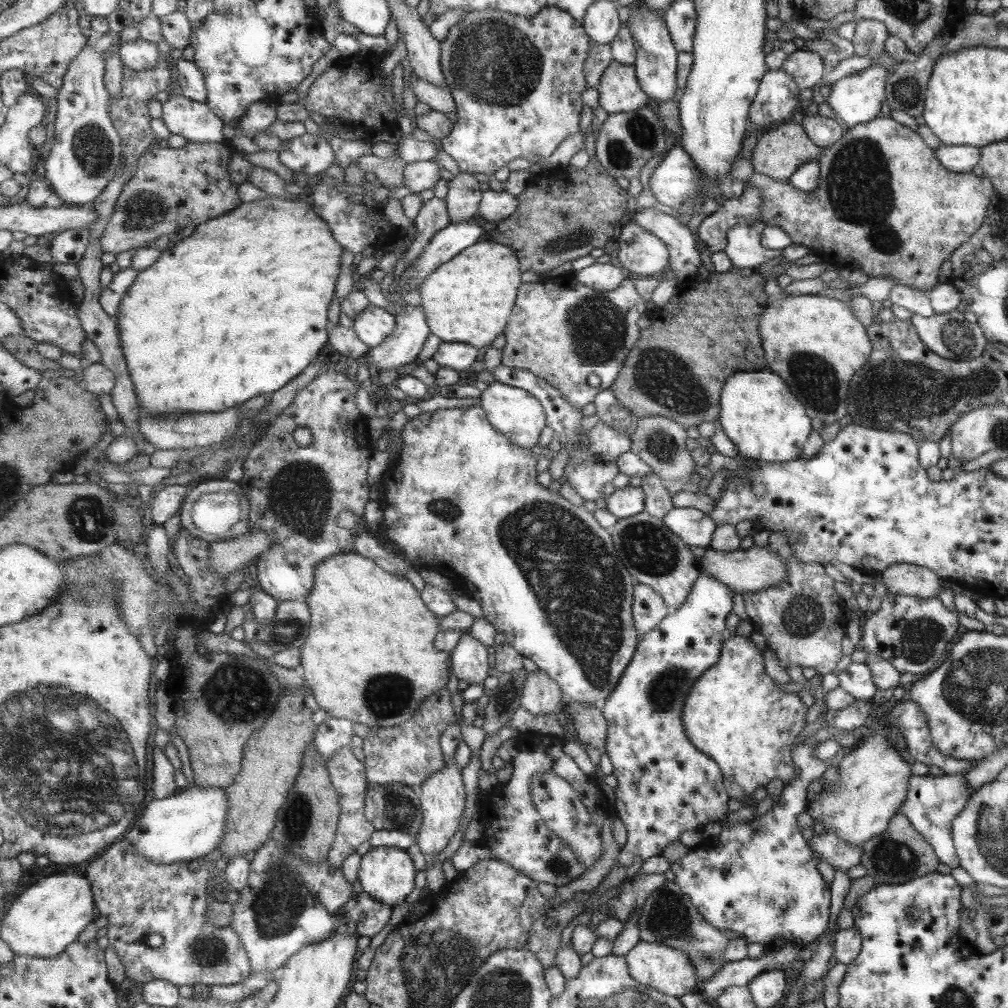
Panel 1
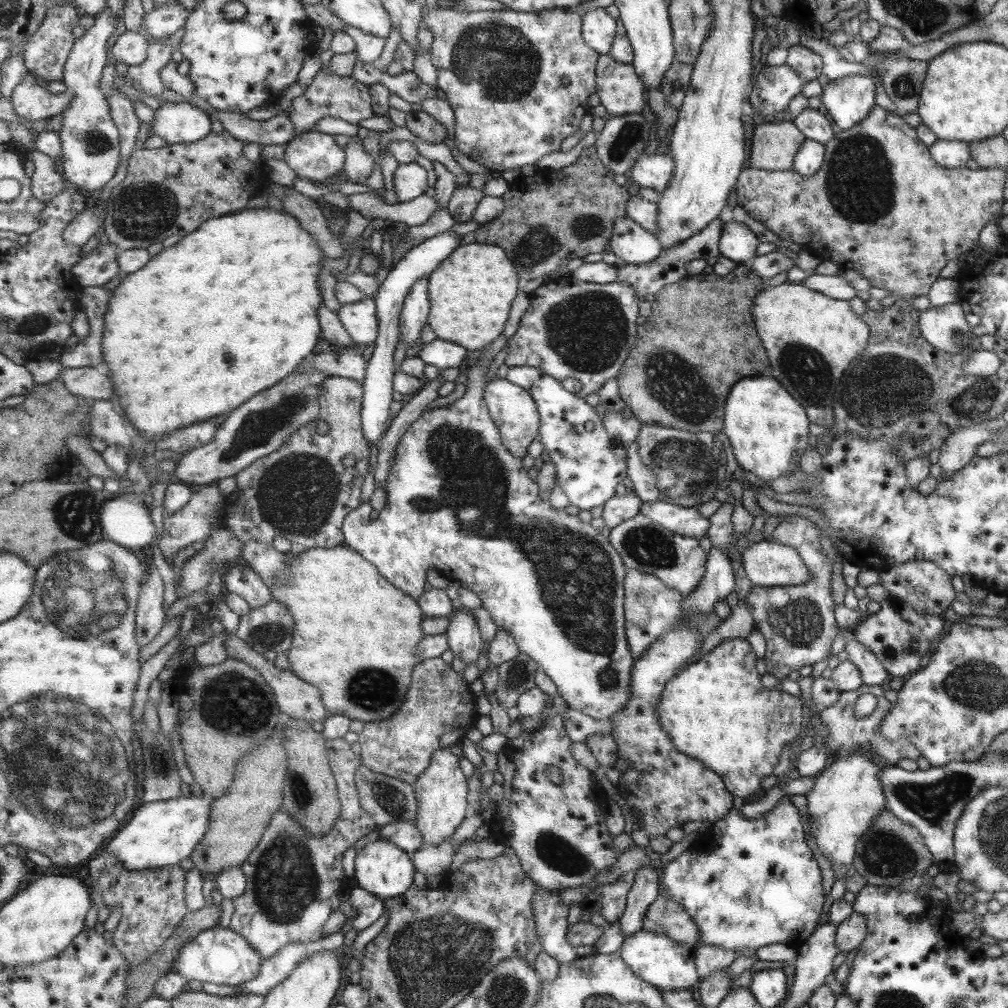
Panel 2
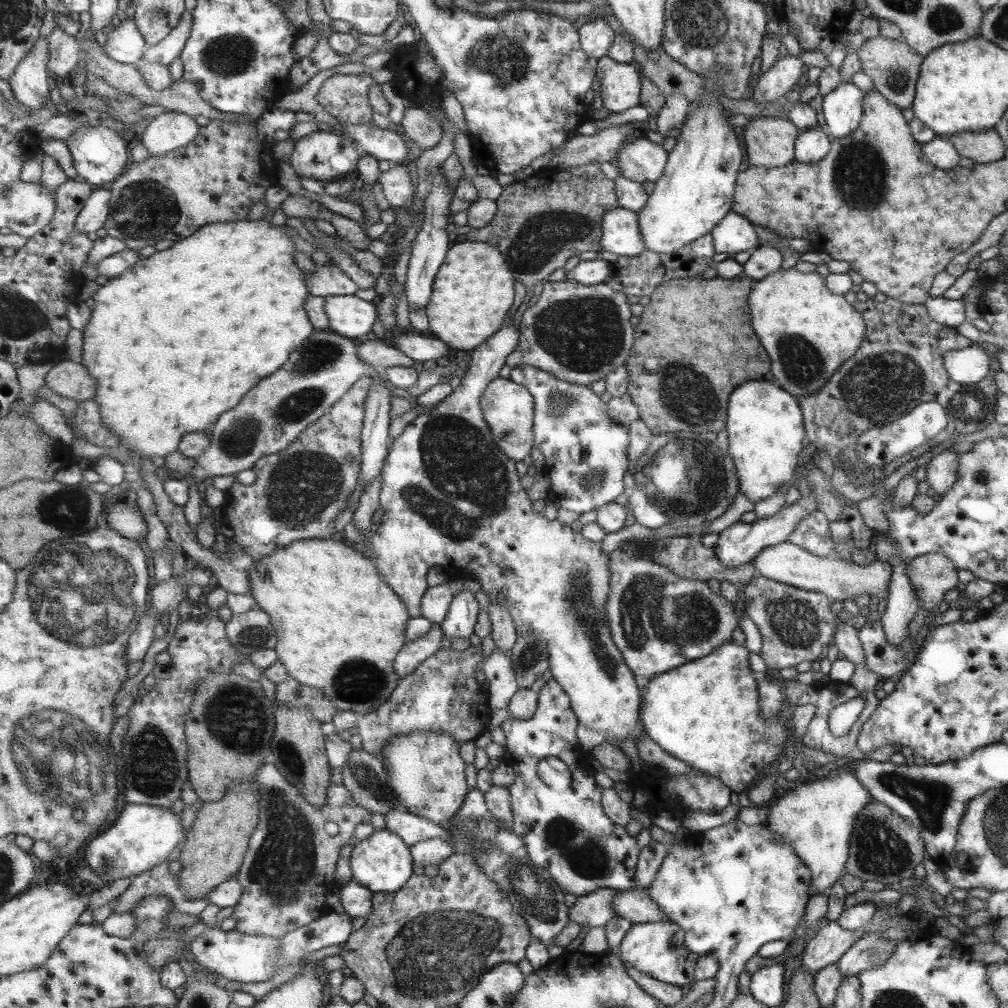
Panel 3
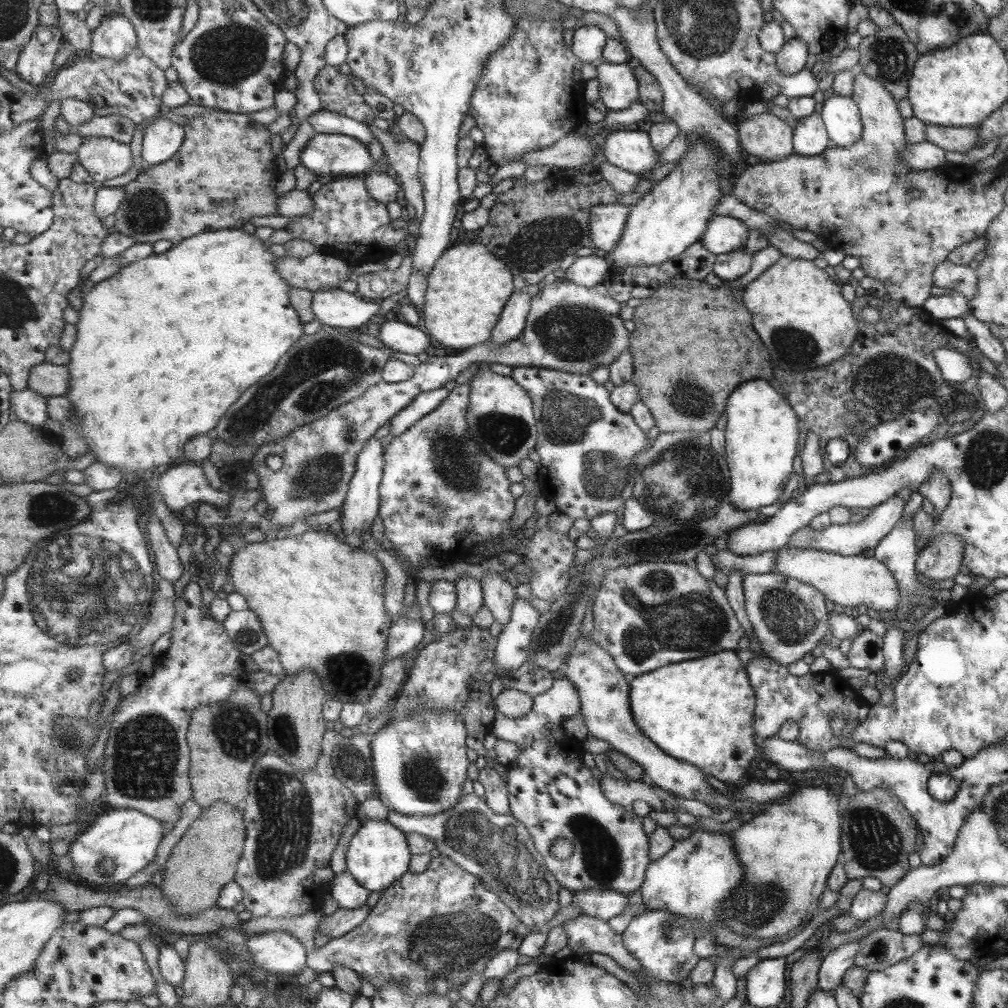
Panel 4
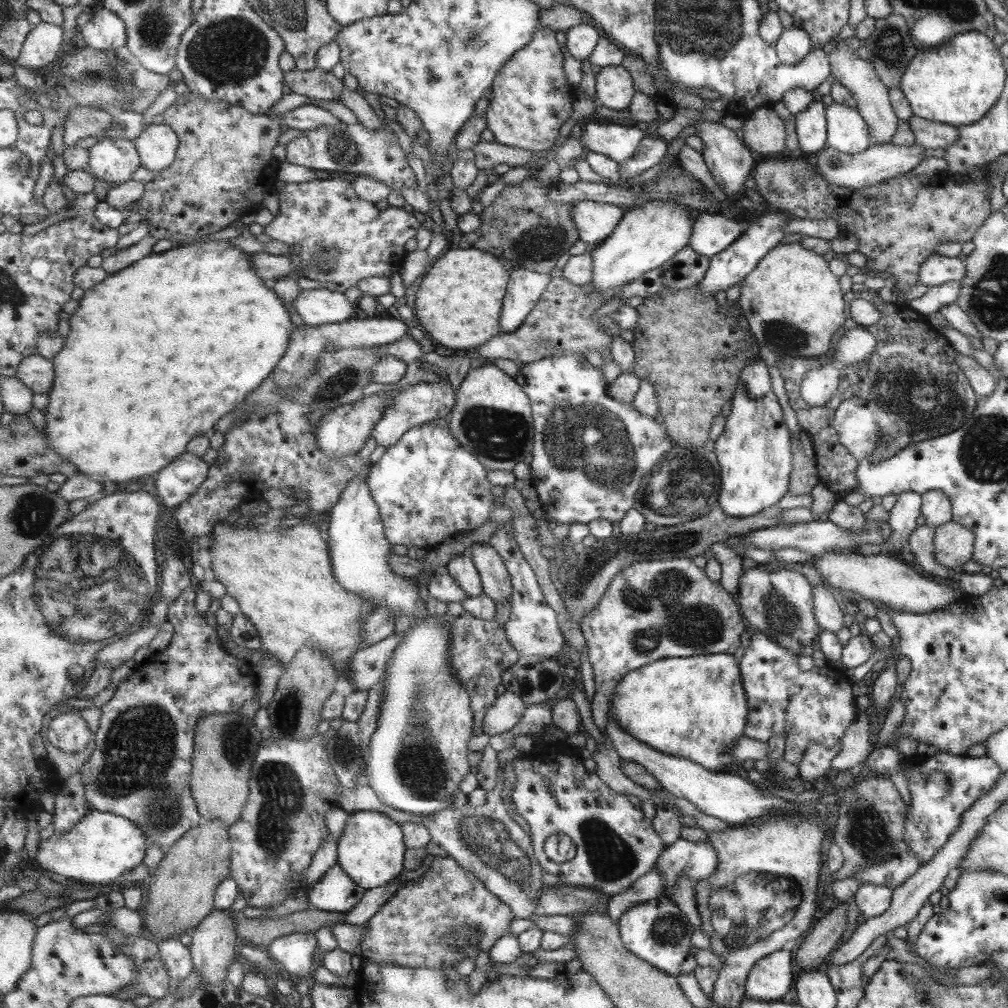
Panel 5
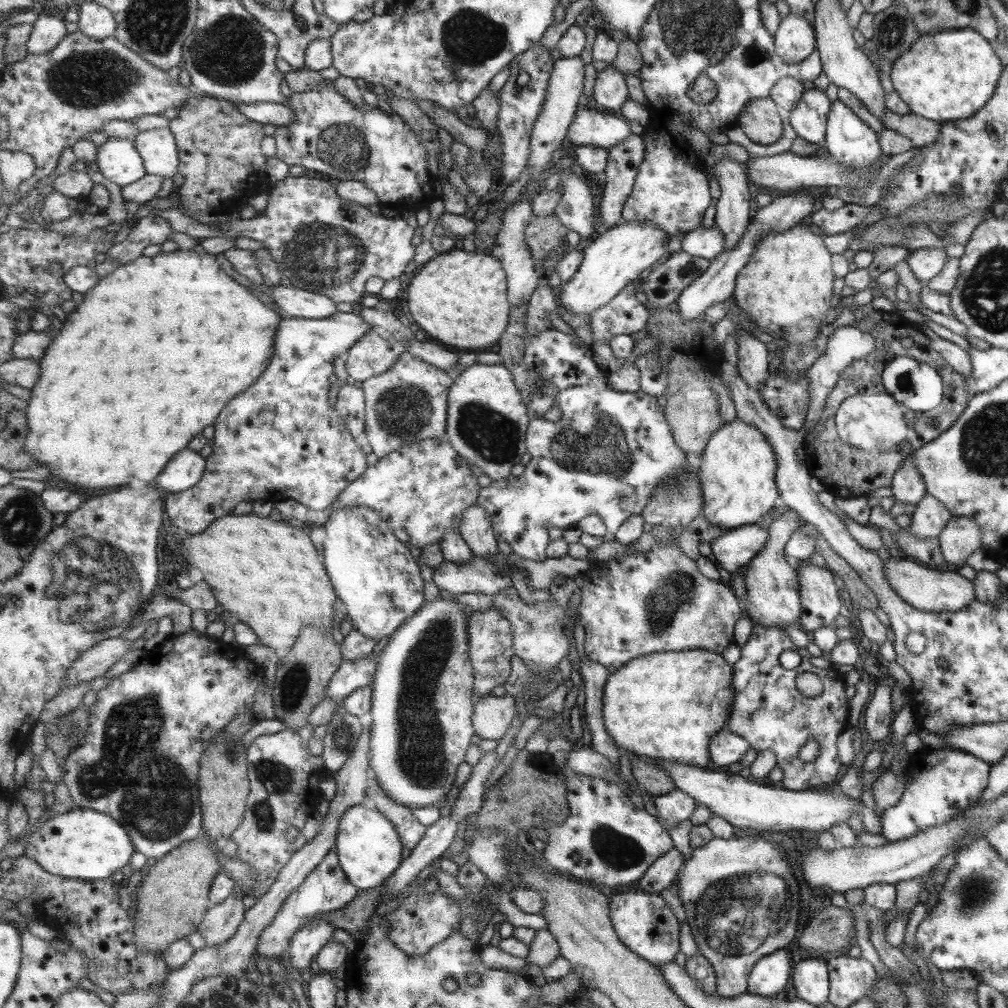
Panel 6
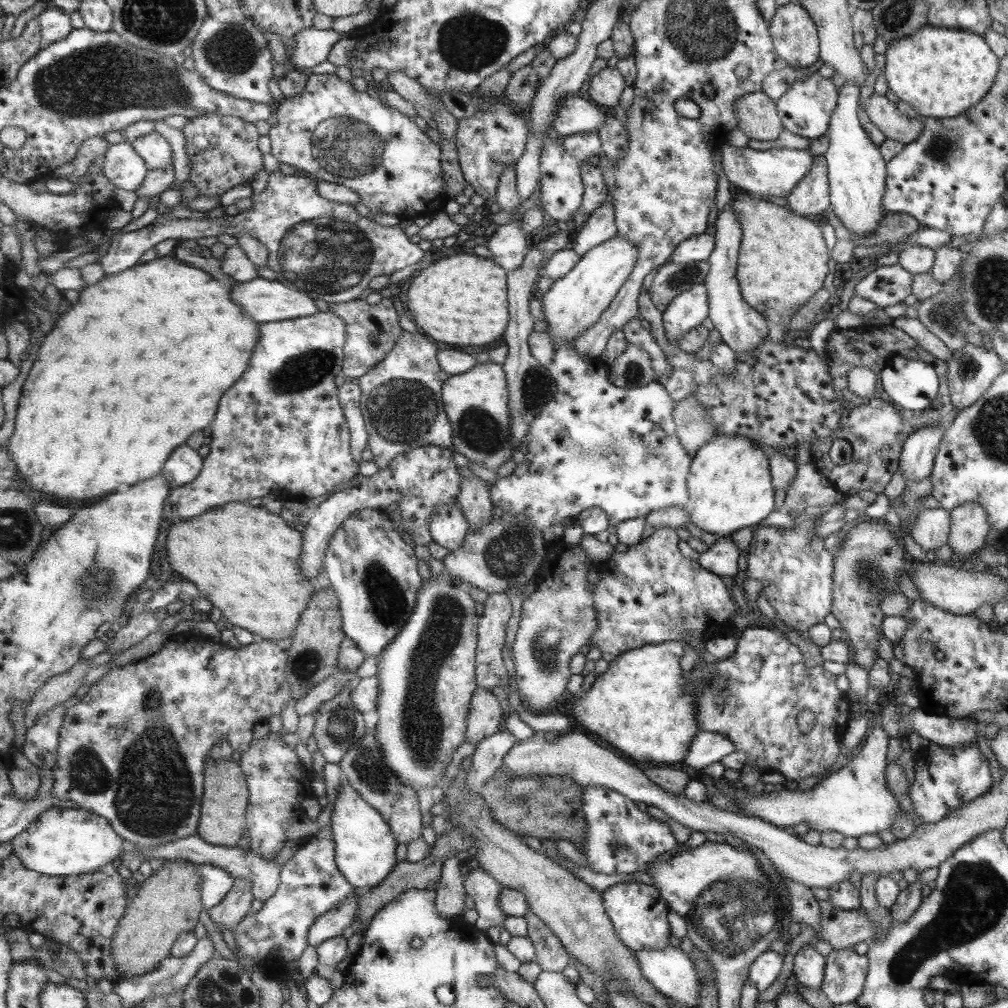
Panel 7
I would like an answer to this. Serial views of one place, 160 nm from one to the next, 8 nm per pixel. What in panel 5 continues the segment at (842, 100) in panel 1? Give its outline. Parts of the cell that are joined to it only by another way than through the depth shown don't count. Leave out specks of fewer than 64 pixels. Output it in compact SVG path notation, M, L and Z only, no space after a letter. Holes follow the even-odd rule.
M835 102L826 106L825 147L854 155L869 146L869 126L855 107Z

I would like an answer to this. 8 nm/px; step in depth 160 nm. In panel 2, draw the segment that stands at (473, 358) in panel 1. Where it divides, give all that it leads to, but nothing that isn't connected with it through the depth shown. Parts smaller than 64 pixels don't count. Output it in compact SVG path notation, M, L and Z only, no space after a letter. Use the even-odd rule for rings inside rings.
M437 337L433 342L424 346L424 350L420 352L419 356L424 359L425 364L436 366L439 370L458 368L467 356L467 349Z

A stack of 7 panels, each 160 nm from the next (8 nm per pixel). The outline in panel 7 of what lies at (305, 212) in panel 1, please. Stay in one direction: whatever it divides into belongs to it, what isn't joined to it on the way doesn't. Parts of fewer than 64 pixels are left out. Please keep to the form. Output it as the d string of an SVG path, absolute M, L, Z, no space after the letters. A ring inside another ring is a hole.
M175 257L155 258L147 263L137 263L133 268L119 274L107 275L93 286L85 286L79 292L79 300L71 304L67 312L58 315L56 326L47 334L47 338L43 337L38 355L25 381L23 396L17 410L15 432L8 442L11 457L17 465L17 472L32 490L45 492L59 500L69 500L69 502L83 502L93 498L102 500L121 489L128 489L134 484L163 474L167 460L170 460L177 448L182 447L182 444L189 440L193 432L211 428L213 420L218 416L221 396L226 395L227 390L230 391L250 367L255 347L259 337L262 336L261 323L247 315L241 305L234 301L233 295L229 296L227 290L230 289L221 288L220 281L215 280L211 274L193 268L191 264L187 266L175 262L177 262Z

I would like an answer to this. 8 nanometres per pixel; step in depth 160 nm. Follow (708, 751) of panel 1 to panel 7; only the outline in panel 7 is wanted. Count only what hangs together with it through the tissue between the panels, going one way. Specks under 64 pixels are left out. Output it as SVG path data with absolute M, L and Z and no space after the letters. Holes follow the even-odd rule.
M670 640L643 645L619 655L610 662L609 670L597 676L589 689L574 700L575 721L637 762L681 763L689 750L690 740L698 732L694 700L689 695L692 690L687 680L683 694L679 690L679 658L687 643L697 648L705 645L704 640Z

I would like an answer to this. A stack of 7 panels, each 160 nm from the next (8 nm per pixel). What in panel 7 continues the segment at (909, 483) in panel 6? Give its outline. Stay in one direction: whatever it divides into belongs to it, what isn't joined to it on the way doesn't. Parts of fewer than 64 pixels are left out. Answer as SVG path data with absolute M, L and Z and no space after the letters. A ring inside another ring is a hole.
M927 426L911 432L902 442L896 471L903 475L905 482L918 481L930 476L943 434L944 428Z

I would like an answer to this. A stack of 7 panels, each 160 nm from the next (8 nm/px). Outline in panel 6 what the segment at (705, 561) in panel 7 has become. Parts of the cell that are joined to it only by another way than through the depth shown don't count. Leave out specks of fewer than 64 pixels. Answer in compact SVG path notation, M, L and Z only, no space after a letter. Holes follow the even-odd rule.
M758 523L725 530L710 542L710 559L722 573L736 574L764 547L766 541L767 530Z

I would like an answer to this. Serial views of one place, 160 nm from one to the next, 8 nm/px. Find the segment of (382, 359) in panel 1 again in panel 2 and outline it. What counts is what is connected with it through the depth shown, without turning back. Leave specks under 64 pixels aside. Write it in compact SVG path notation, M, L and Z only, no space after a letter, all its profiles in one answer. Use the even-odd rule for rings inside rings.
M430 276L419 279L411 287L401 319L401 339L411 348L422 335L431 314Z

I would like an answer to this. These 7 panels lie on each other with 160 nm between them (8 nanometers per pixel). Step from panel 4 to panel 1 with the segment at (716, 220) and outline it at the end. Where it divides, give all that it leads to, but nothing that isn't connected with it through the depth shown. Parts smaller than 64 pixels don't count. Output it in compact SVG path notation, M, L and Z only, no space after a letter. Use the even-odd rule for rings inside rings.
M747 222L734 224L726 232L726 245L722 250L730 260L733 267L754 269L759 266L764 260L772 259L773 257L781 257L782 250L767 250L760 243L760 233L758 228L752 228Z

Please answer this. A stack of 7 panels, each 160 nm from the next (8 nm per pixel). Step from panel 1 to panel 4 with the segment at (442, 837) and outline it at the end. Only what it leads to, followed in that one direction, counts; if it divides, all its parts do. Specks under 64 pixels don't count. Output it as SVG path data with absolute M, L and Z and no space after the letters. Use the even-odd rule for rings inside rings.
M427 707L406 717L378 724L371 739L376 774L375 796L387 804L389 811L405 816L436 815L453 808L465 795L463 784L467 782L467 768L471 766L467 758L468 735L463 717L449 709Z

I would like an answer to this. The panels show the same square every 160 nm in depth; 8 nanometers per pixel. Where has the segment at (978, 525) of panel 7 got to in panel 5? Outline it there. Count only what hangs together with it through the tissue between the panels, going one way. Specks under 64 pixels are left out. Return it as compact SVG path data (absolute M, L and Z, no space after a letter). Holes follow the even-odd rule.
M952 520L934 529L935 560L952 572L973 558L974 534Z

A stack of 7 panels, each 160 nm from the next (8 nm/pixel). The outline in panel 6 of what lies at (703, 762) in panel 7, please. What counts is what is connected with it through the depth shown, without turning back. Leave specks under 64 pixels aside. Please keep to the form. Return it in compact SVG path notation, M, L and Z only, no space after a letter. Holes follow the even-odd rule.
M727 729L717 732L709 740L710 760L714 765L723 768L737 762L747 749L749 749L747 742Z

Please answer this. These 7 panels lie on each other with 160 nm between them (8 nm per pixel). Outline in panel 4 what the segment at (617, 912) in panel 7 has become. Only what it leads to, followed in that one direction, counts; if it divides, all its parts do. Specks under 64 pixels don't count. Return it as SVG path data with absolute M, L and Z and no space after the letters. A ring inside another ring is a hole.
M645 909L635 916L622 936L625 947L635 956L647 976L679 984L688 978L700 959L694 950L691 950L693 934L693 925L684 916L658 909Z

